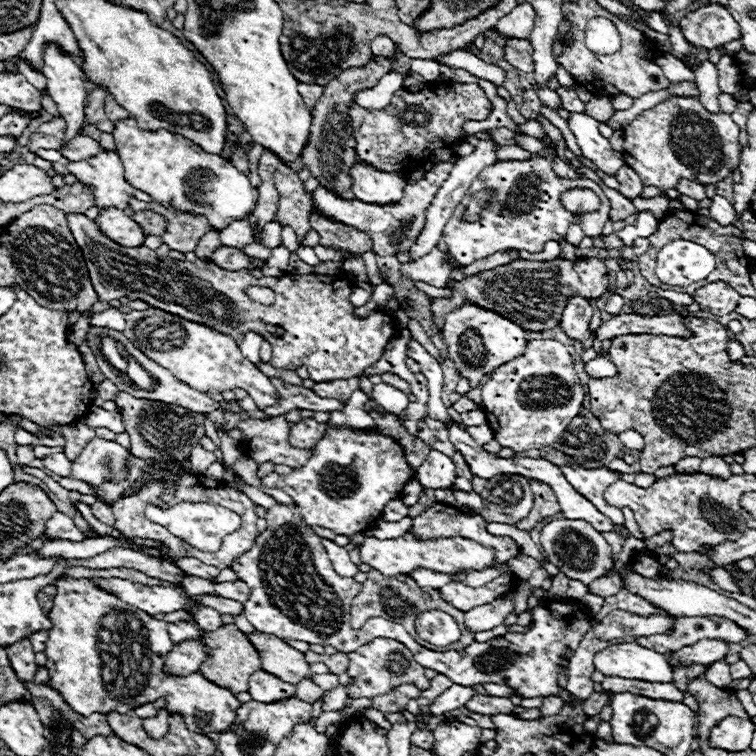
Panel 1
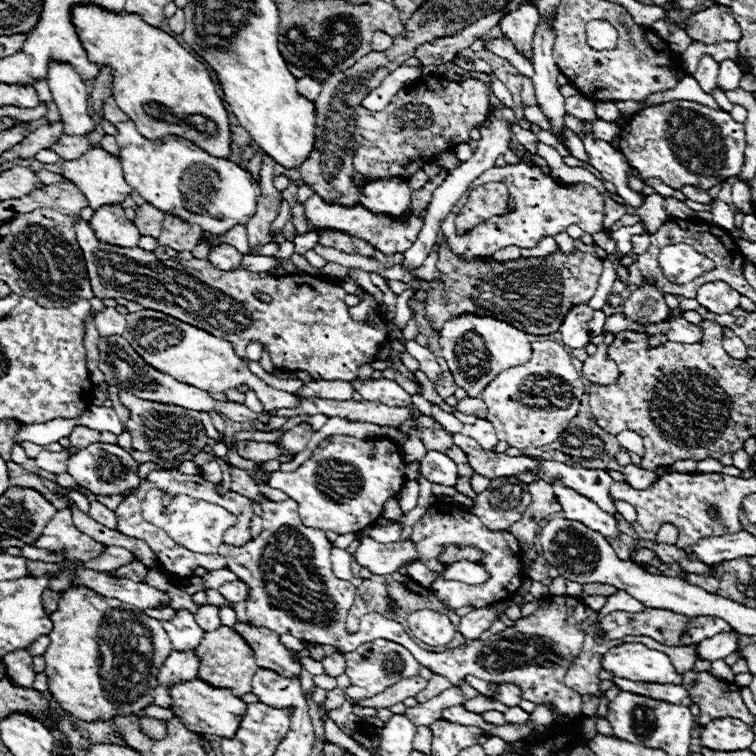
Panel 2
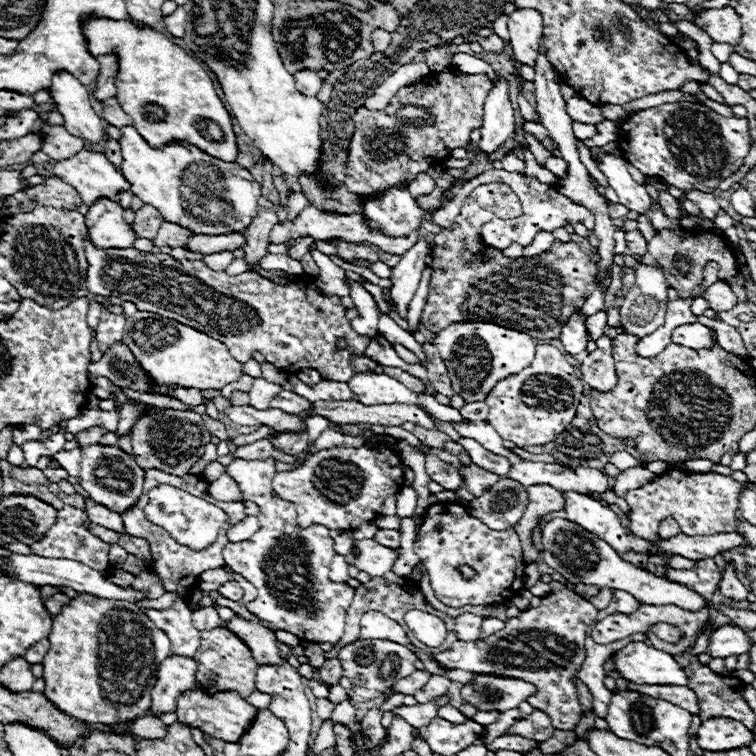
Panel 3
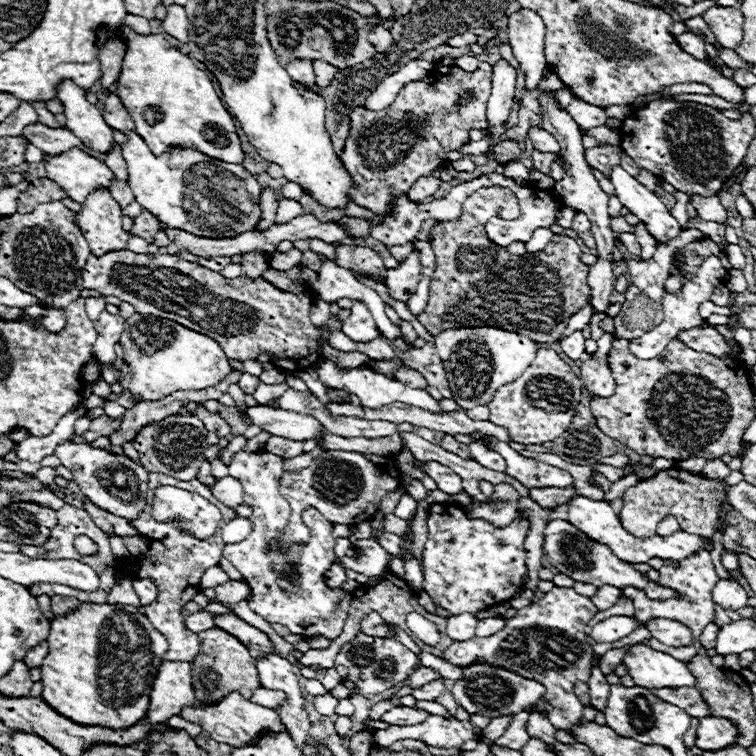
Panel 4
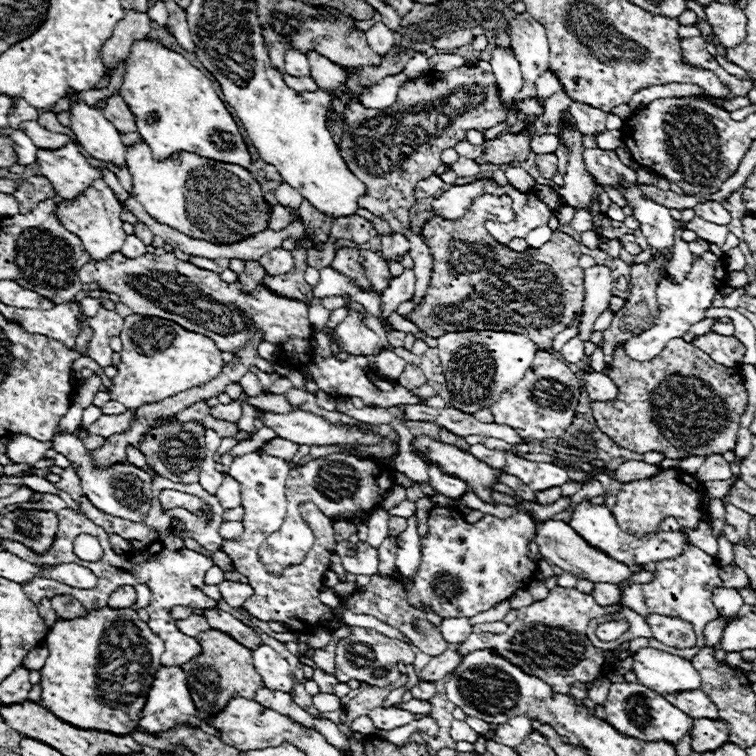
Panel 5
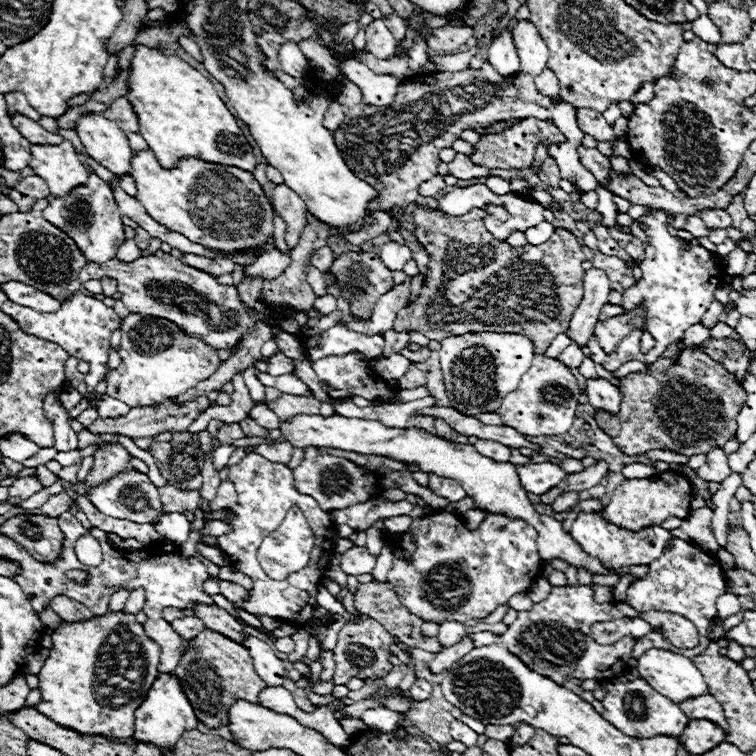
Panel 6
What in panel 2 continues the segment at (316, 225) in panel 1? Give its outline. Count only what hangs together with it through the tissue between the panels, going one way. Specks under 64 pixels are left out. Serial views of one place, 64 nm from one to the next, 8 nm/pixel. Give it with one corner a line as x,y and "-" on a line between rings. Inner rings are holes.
320,232
320,244
332,246
346,254
360,254
360,256
368,256
368,258
374,258
374,252
376,252
368,242
356,240
352,236
344,236
342,232

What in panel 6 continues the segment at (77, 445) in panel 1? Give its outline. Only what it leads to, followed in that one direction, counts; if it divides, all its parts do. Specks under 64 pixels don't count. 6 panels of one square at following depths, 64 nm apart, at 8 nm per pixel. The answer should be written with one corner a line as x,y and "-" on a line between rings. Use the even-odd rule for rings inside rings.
206,395
184,402
184,404
174,404
170,400
166,400
164,404
154,404
154,406
140,406
140,408
132,408
128,412
128,416
116,418
116,420
94,420
88,426
88,432
92,434
122,434
122,436
130,436
130,438
148,438
152,434
158,432
186,432
186,428
209,407
209,399

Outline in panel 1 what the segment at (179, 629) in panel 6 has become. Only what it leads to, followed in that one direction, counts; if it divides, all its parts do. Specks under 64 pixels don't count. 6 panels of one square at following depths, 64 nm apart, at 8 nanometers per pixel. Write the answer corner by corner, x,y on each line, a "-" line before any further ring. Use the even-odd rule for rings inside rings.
198,608
196,612
192,612
196,624
206,630
206,632
212,632
216,628
222,626
222,620
220,620
220,612
216,612
214,608

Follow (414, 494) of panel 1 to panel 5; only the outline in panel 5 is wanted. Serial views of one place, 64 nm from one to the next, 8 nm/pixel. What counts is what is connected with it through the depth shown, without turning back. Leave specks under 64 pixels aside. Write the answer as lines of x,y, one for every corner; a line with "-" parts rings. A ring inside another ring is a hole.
402,500
398,506
388,510
388,516
400,516
402,518
410,518
416,512
416,505
410,500

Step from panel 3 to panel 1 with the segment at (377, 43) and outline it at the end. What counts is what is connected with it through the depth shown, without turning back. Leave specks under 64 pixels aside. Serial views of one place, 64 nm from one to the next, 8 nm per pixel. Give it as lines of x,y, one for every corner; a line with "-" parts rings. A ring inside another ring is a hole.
376,36
372,40
372,54
378,54
378,56
392,56
394,52
394,42
388,38
388,36

